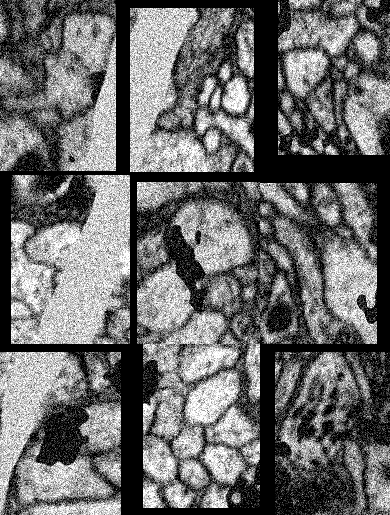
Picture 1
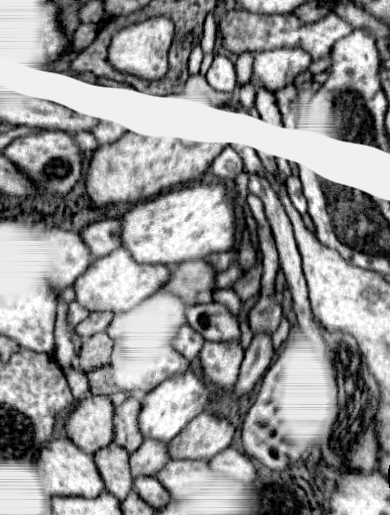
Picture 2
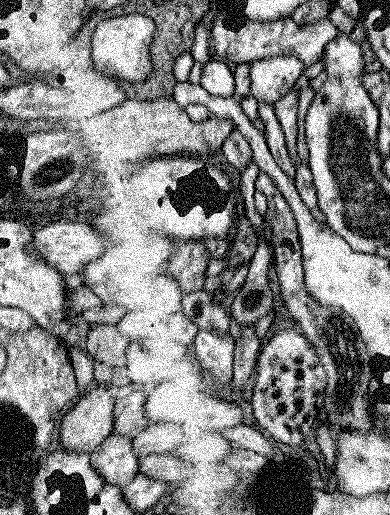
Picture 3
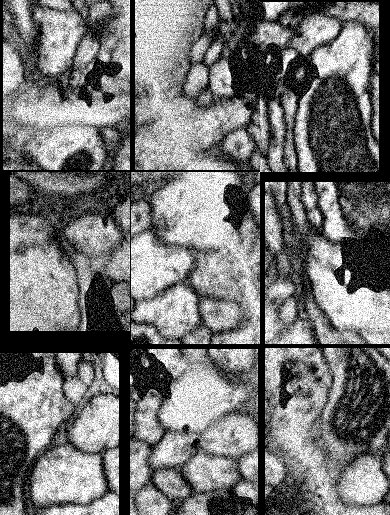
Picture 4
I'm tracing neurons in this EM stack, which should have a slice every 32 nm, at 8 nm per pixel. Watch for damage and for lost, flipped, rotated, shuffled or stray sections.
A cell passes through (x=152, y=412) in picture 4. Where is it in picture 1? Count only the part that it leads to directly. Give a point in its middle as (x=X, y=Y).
(x=170, y=423)

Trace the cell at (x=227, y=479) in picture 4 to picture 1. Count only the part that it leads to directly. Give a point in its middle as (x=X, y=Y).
(x=225, y=465)

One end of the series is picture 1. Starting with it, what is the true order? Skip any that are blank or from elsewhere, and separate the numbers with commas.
1, 3, 2, 4

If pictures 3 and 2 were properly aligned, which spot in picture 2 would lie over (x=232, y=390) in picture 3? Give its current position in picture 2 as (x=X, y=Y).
(x=225, y=412)

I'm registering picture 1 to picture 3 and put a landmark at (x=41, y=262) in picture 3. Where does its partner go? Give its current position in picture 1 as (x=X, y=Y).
(x=43, y=259)

